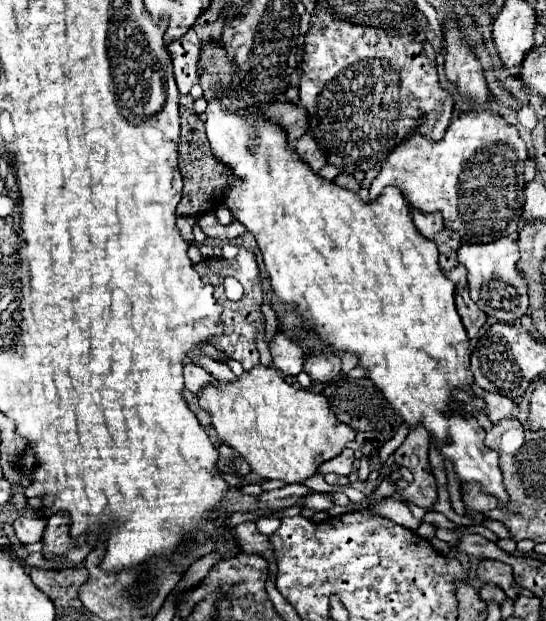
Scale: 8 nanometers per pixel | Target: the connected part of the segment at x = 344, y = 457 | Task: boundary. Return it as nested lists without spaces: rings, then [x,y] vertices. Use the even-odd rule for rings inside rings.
[[[345,448],[337,458],[323,462],[323,464],[319,466],[319,474],[333,472],[333,474],[343,474],[343,476],[347,476],[347,474],[351,472],[351,468],[353,468],[353,460],[355,460],[353,450]]]

